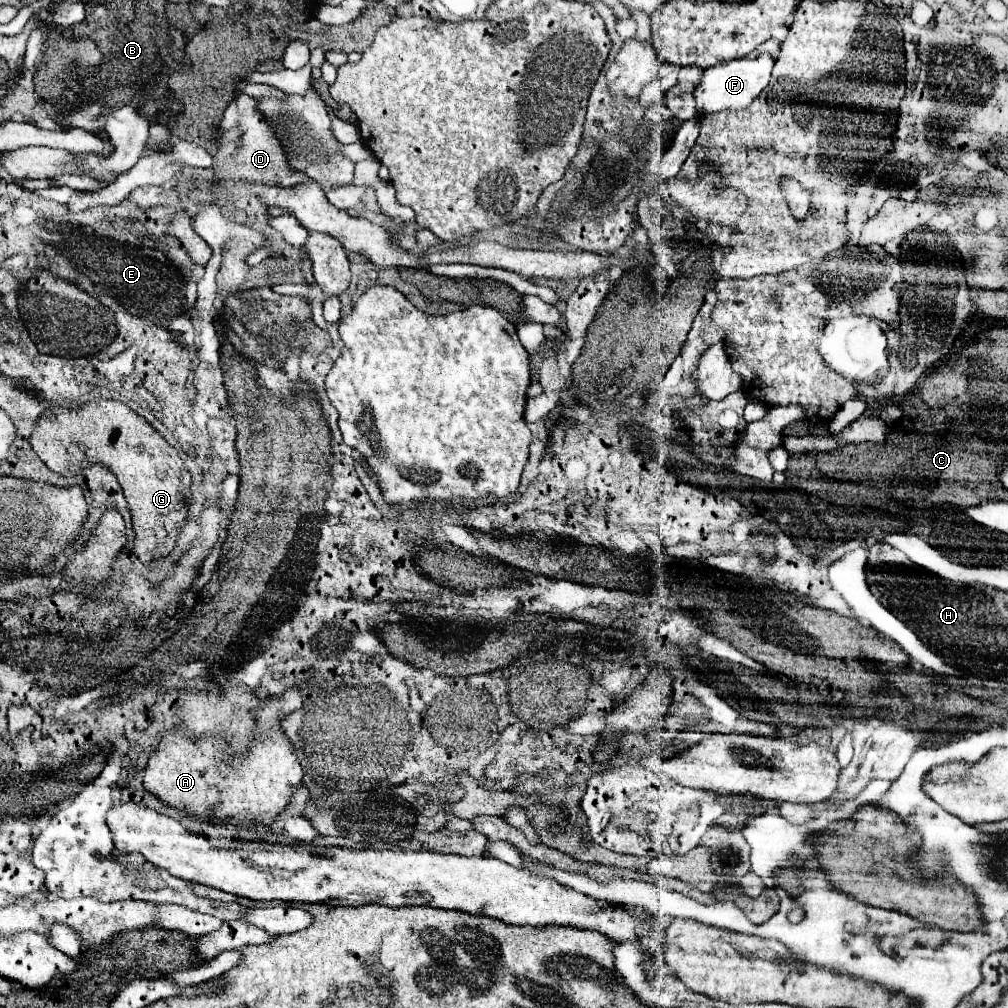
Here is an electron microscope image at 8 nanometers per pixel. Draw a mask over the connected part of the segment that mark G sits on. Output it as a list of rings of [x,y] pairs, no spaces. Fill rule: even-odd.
[[[97,399],[75,411],[51,409],[39,417],[29,443],[57,475],[75,477],[79,475],[79,469],[73,469],[75,463],[97,463],[117,477],[133,517],[135,555],[141,563],[149,565],[175,549],[179,529],[189,521],[191,475],[177,449],[127,405]]]

